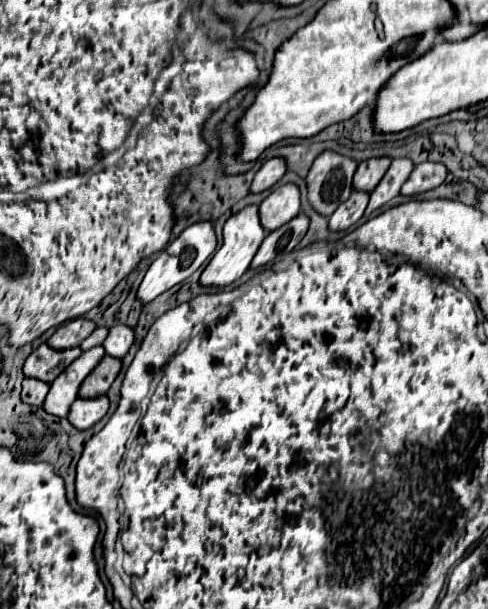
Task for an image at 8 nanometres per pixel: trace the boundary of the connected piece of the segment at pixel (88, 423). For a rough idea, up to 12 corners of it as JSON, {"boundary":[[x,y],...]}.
{"boundary":[[107,395],[75,399],[67,419],[89,429],[105,417]]}

